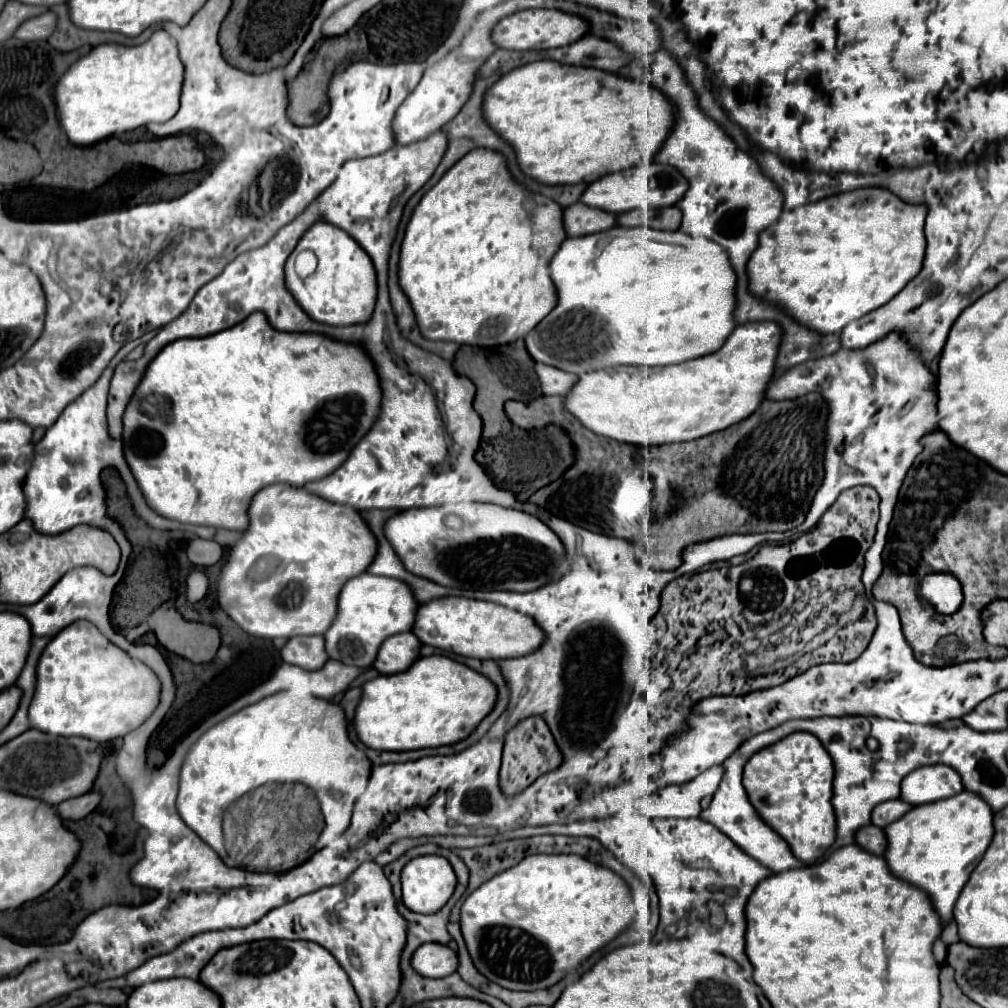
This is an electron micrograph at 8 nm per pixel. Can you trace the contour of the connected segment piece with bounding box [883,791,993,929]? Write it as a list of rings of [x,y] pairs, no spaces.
[[[961,791],[959,797],[913,807],[883,831],[887,835],[883,857],[891,873],[929,895],[945,929],[953,921],[953,905],[961,889],[993,839],[993,811],[975,793]]]

